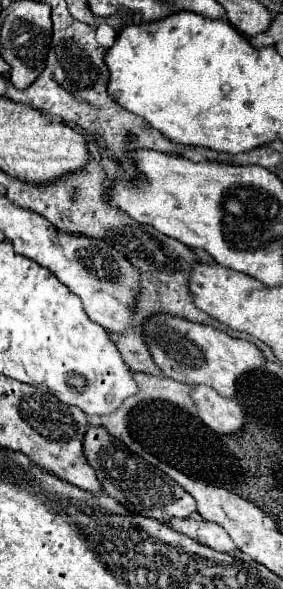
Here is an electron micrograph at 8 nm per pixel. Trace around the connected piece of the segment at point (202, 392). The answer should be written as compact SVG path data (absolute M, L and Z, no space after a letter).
M198 385L192 391L200 419L216 433L232 435L246 427L246 411L234 401L220 397L212 387Z

